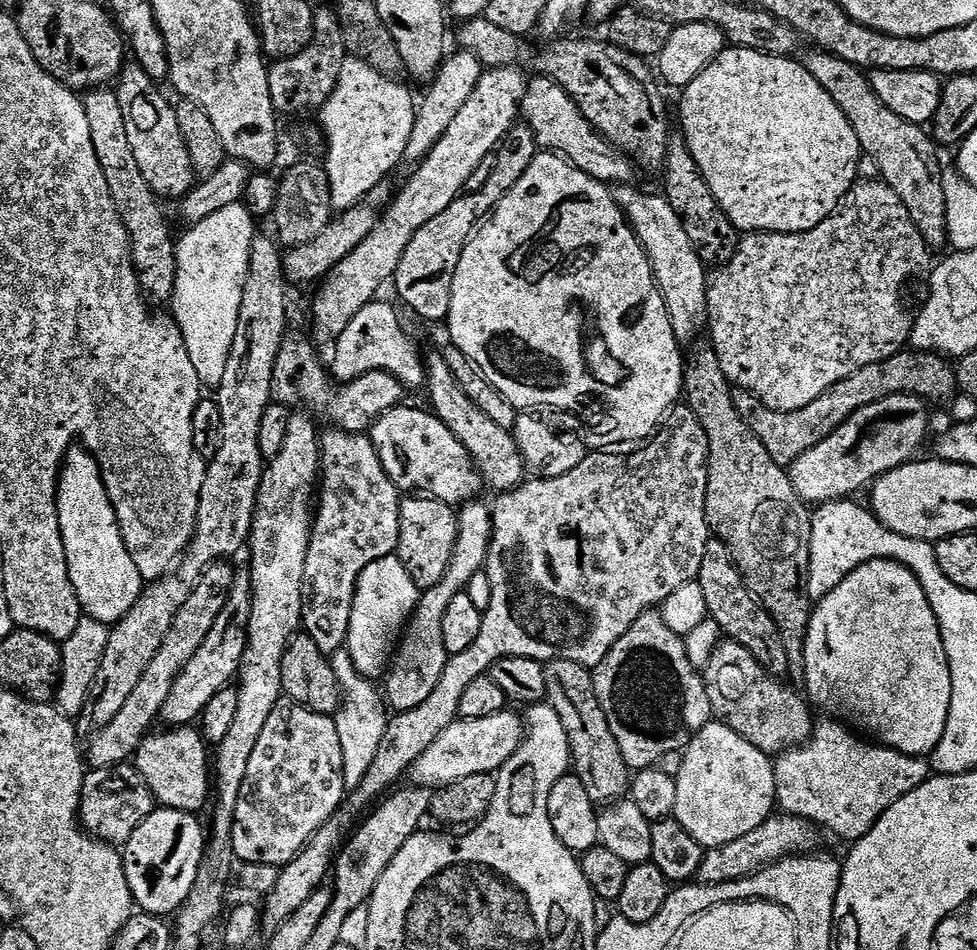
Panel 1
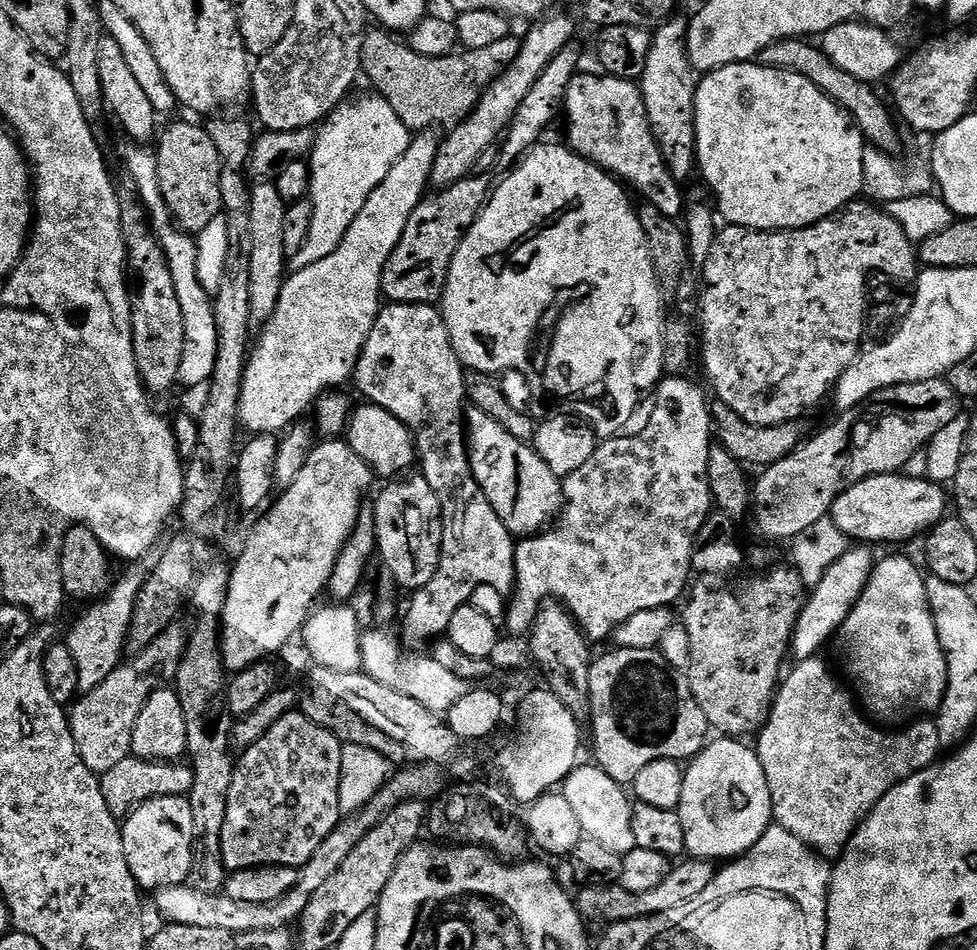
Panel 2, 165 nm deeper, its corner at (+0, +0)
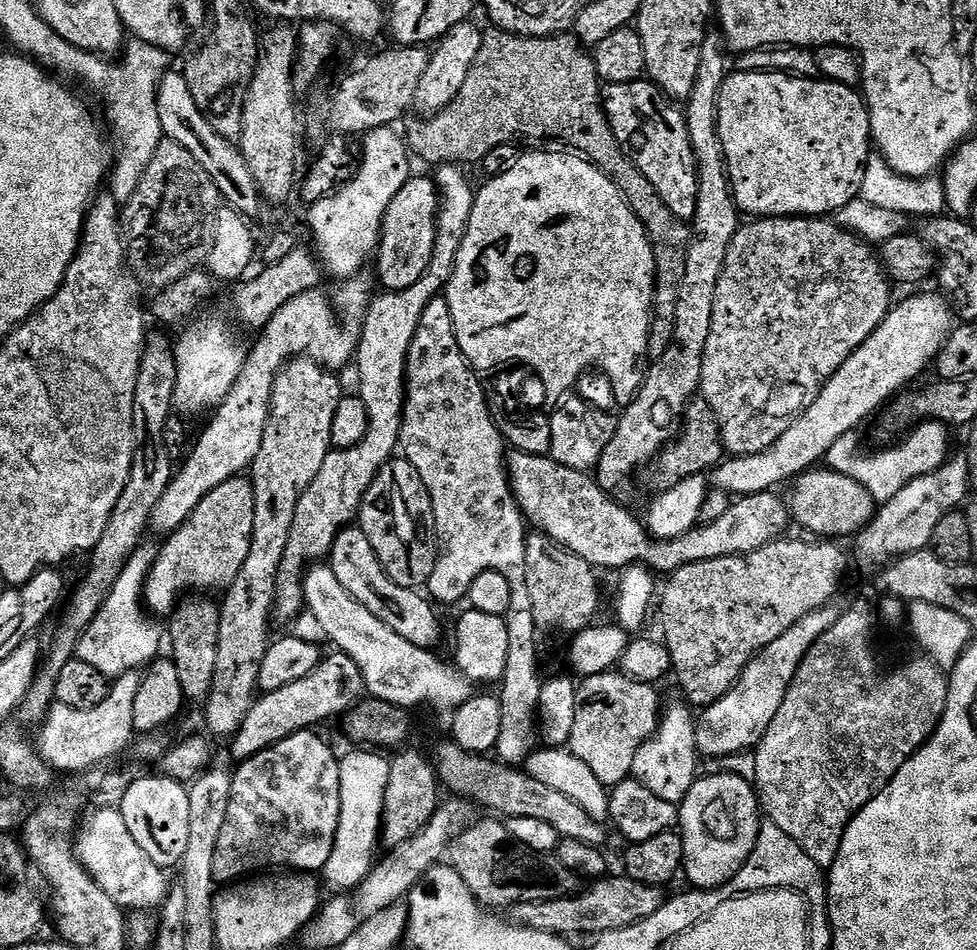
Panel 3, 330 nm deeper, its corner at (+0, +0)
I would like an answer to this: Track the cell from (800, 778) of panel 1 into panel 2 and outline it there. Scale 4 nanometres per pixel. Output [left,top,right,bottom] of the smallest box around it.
[754,655,942,862]

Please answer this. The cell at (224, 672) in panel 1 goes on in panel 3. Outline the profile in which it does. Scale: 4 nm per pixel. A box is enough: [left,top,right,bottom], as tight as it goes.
[274,164,477,622]

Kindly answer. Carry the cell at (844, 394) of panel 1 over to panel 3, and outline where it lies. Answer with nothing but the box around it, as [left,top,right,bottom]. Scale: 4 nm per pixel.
[643,398,725,494]

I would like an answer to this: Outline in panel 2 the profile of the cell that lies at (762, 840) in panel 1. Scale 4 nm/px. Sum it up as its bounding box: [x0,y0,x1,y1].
[574,858,717,926]

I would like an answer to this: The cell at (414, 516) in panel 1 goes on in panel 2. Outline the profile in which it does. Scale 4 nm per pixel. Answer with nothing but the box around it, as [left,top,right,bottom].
[374,474,444,590]

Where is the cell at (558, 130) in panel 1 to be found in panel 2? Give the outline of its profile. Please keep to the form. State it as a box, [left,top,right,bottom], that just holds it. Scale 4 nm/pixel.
[562,74,685,218]

